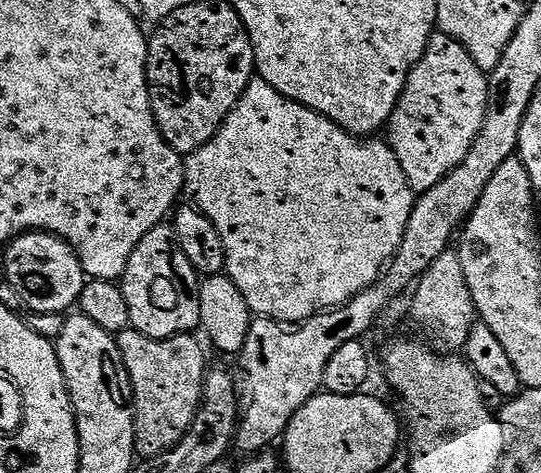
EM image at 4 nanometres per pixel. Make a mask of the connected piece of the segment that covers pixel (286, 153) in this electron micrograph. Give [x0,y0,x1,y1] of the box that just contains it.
[183,79,417,321]

